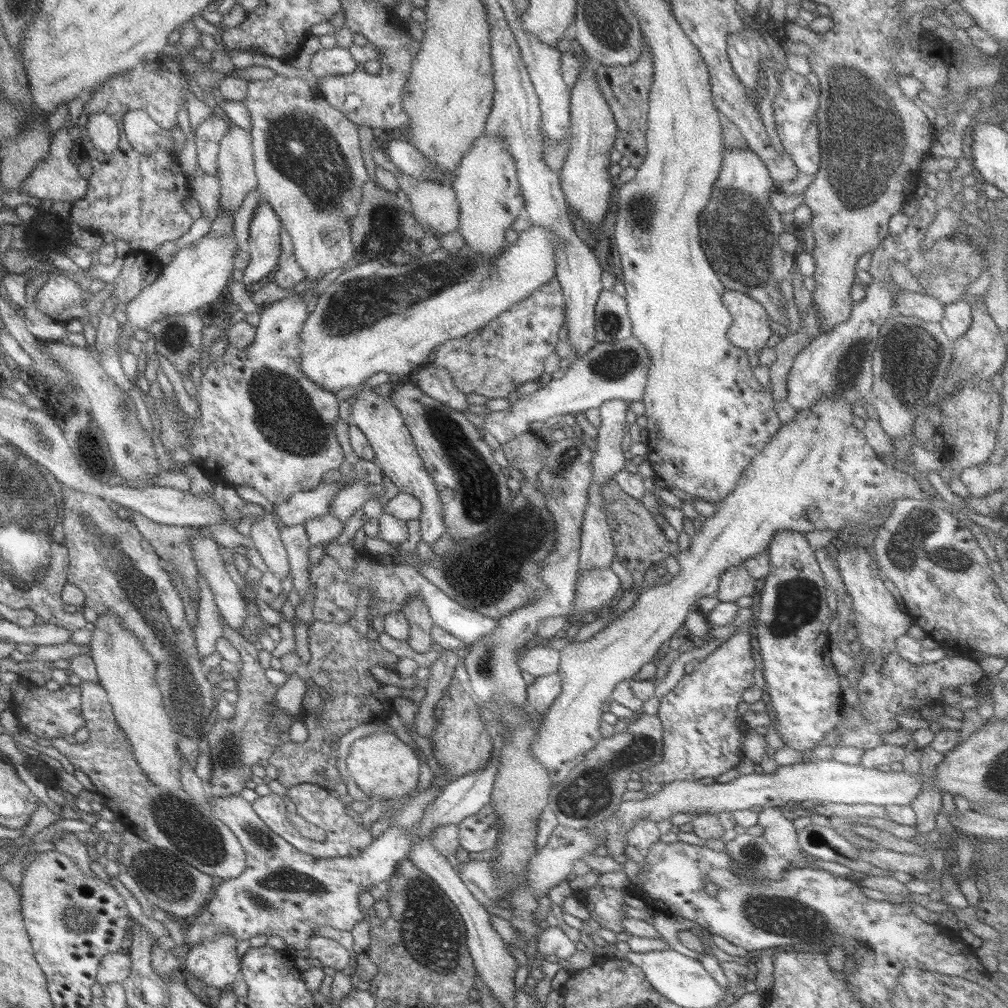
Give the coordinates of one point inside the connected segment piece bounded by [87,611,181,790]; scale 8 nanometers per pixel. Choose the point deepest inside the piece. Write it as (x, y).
(126, 673)

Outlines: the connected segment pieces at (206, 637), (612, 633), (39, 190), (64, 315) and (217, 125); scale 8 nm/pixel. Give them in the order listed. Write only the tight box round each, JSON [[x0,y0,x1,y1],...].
[[192,572,223,658],[528,397,960,785],[21,126,87,204],[35,277,83,325],[194,115,231,176]]

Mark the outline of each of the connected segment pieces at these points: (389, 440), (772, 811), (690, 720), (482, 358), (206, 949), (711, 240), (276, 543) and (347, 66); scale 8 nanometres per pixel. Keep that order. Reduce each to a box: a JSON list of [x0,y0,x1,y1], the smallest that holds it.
[[349,388,445,546],[756,807,850,877],[639,623,754,784],[430,278,564,398],[183,933,240,990],[698,148,794,324],[249,513,288,579],[307,48,358,79]]

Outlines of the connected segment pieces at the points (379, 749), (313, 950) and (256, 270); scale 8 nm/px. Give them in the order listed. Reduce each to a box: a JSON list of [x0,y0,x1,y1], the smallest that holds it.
[[345,732,419,799],[306,935,348,972],[242,198,280,288]]

